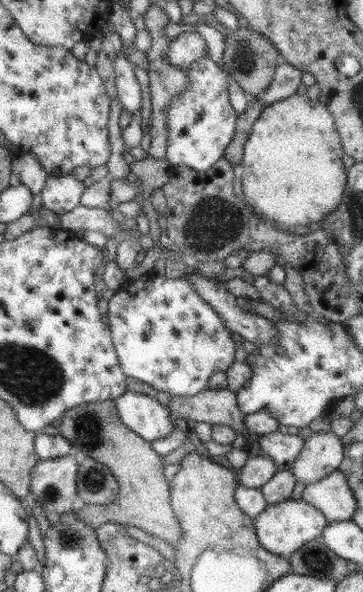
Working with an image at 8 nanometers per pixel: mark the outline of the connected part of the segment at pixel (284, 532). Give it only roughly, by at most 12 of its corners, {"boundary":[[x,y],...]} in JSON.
{"boundary":[[303,499],[253,519],[269,554],[289,558],[322,535],[327,518]]}

